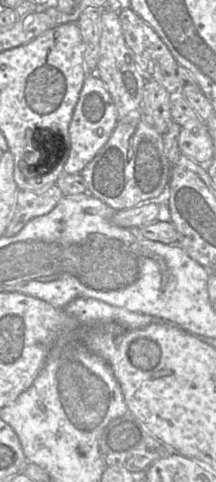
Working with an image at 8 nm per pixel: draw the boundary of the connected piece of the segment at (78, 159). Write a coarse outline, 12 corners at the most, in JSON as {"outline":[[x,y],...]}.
{"outline":[[88,74],[69,125],[63,172],[79,174],[106,144],[117,109]]}

